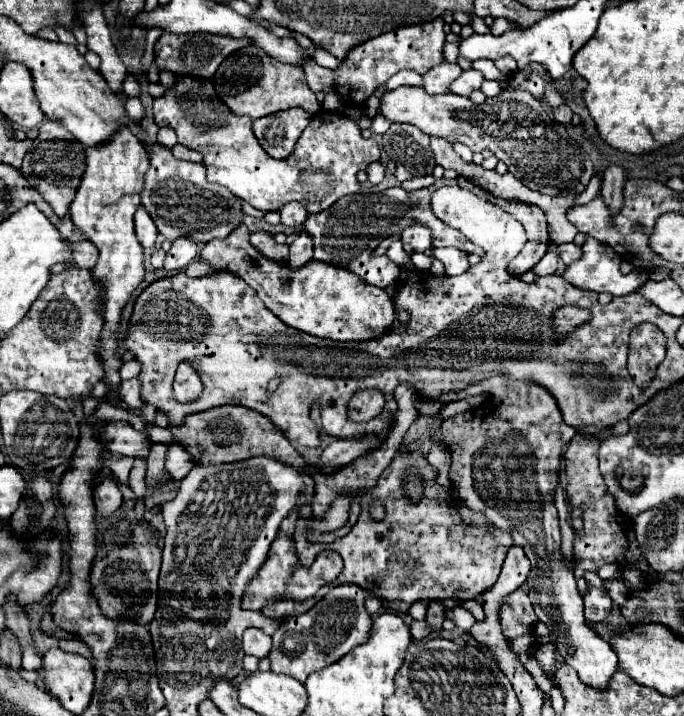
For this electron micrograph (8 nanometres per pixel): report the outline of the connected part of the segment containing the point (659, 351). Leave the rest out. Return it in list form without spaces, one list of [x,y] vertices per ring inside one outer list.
[[[641,323],[631,331],[629,341],[629,373],[637,387],[647,387],[655,375],[655,367],[665,359],[665,335],[653,323]]]

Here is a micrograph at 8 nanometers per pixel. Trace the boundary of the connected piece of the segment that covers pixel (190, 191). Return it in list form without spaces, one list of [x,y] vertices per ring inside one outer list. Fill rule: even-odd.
[[[155,143],[151,153],[151,171],[145,175],[145,189],[141,193],[143,207],[153,217],[159,233],[173,241],[181,235],[195,243],[207,243],[211,239],[223,239],[241,223],[239,199],[221,185],[211,185],[205,179],[205,167],[201,163],[179,161],[169,149]]]

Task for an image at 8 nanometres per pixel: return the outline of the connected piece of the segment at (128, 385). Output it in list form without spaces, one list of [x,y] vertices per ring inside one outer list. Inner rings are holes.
[[[133,377],[129,381],[121,381],[121,399],[129,405],[131,411],[141,409],[141,405],[143,405],[143,401],[139,397],[139,389],[141,389],[141,385],[139,385],[137,377]]]

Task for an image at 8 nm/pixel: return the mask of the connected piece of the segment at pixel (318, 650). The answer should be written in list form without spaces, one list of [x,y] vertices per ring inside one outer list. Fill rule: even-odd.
[[[355,583],[337,585],[307,613],[285,619],[275,631],[273,647],[267,655],[271,671],[291,675],[303,683],[313,671],[339,661],[345,653],[365,643],[371,627],[371,617],[363,609],[363,599],[365,589],[359,589]]]

